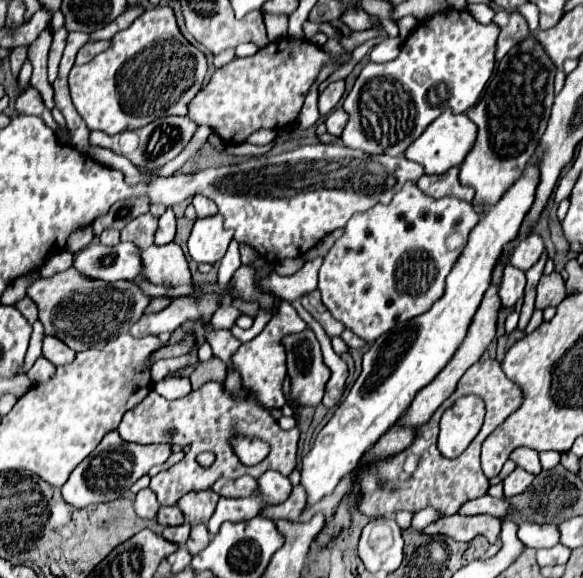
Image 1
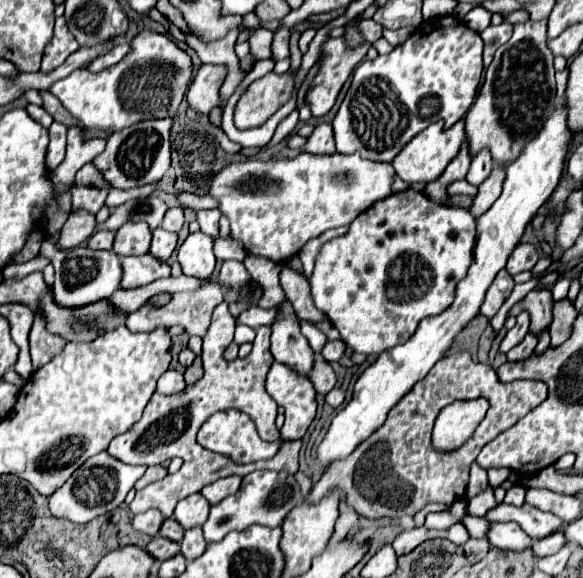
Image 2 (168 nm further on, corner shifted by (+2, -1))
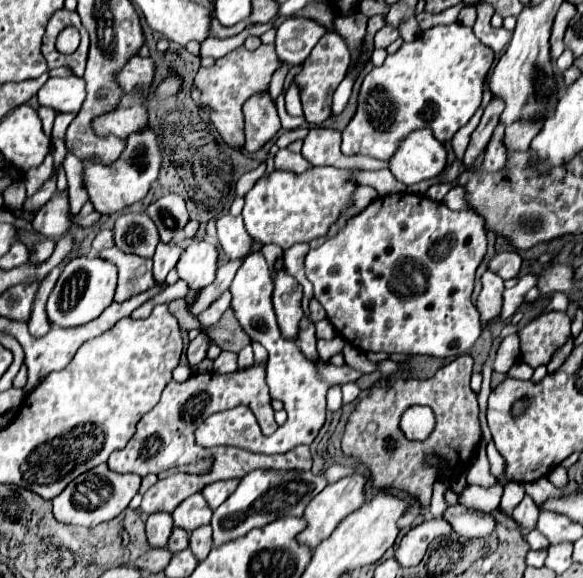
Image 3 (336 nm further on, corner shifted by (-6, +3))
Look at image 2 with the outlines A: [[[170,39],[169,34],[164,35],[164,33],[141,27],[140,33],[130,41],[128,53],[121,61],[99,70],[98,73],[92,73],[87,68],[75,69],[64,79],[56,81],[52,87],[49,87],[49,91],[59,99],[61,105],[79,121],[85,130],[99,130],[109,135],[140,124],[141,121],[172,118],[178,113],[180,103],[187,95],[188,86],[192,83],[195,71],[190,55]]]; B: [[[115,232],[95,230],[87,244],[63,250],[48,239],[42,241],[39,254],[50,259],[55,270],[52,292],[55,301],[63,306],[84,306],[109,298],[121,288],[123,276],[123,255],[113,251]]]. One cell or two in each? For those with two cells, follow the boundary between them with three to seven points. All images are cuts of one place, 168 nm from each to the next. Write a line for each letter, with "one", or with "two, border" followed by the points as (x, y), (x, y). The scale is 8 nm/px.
A: one
B: two, border (87, 243), (91, 248), (112, 250)

